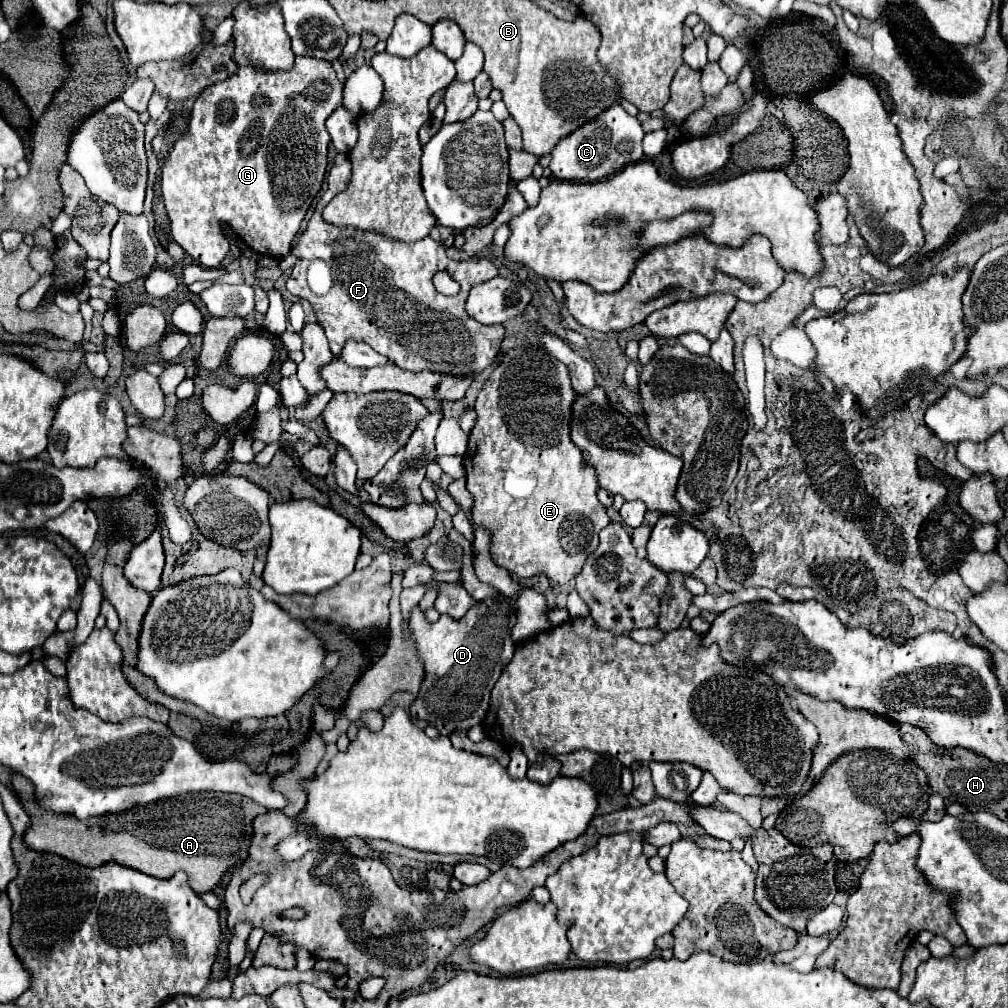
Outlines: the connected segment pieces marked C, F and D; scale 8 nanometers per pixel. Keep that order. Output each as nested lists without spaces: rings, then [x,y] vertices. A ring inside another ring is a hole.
[[[618,103],[606,109],[596,119],[582,125],[568,137],[564,137],[552,151],[550,169],[556,179],[562,181],[602,181],[602,177],[610,177],[624,169],[630,163],[638,163],[644,159],[642,125],[636,117],[628,115]]]
[[[338,153],[328,173],[328,189],[290,251],[298,261],[288,279],[288,291],[310,301],[334,357],[338,357],[346,339],[356,339],[368,343],[374,351],[388,357],[388,361],[408,371],[430,369],[438,373],[468,375],[492,365],[504,339],[504,325],[482,325],[470,319],[464,303],[474,285],[498,275],[498,267],[488,257],[454,261],[434,239],[400,243],[374,231],[354,227],[342,229],[326,223],[322,219],[322,207],[346,189],[351,174],[349,157]],[[312,259],[326,261],[332,271],[334,285],[326,295],[316,295],[308,287],[306,271]],[[438,271],[450,273],[450,277],[460,283],[462,289],[456,297],[444,297],[434,289],[432,277]]]
[[[500,593],[478,601],[460,621],[442,615],[436,623],[428,623],[416,605],[410,615],[410,625],[426,667],[426,679],[410,715],[426,719],[430,725],[438,727],[442,735],[480,725],[488,711],[490,691],[494,689],[502,669],[506,669],[514,657],[516,643],[510,635],[514,617],[516,599],[506,599]]]

